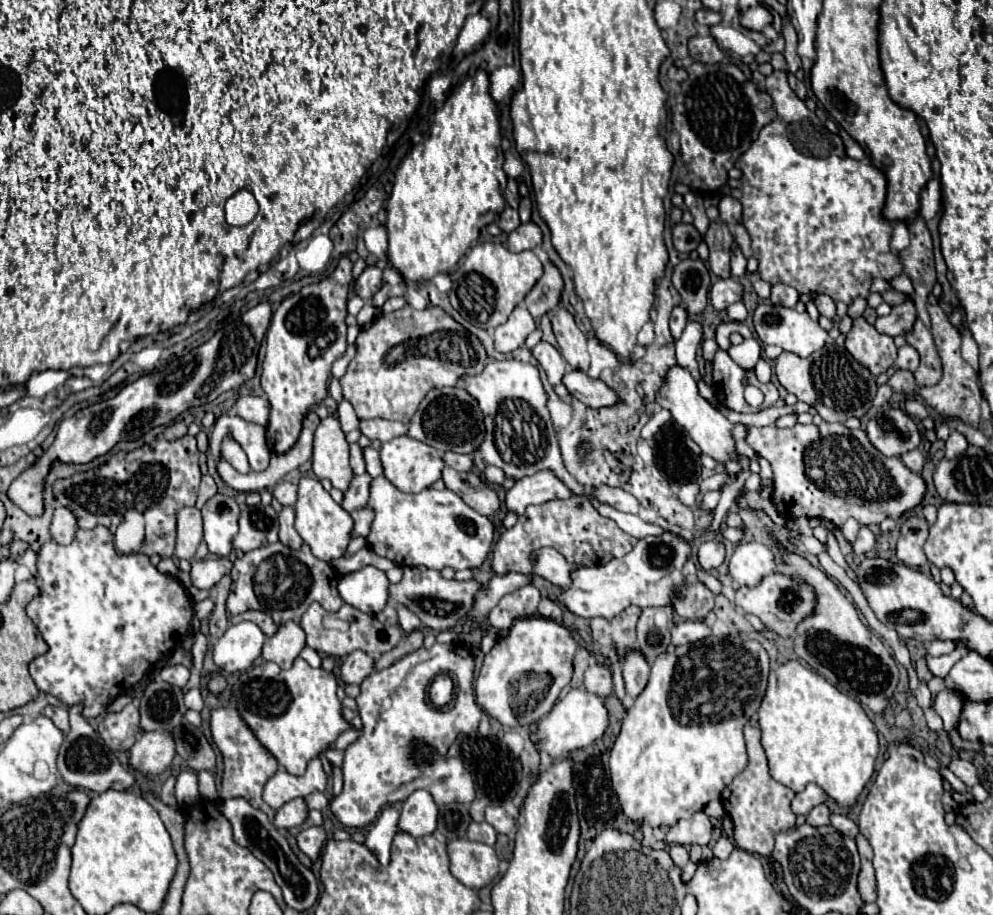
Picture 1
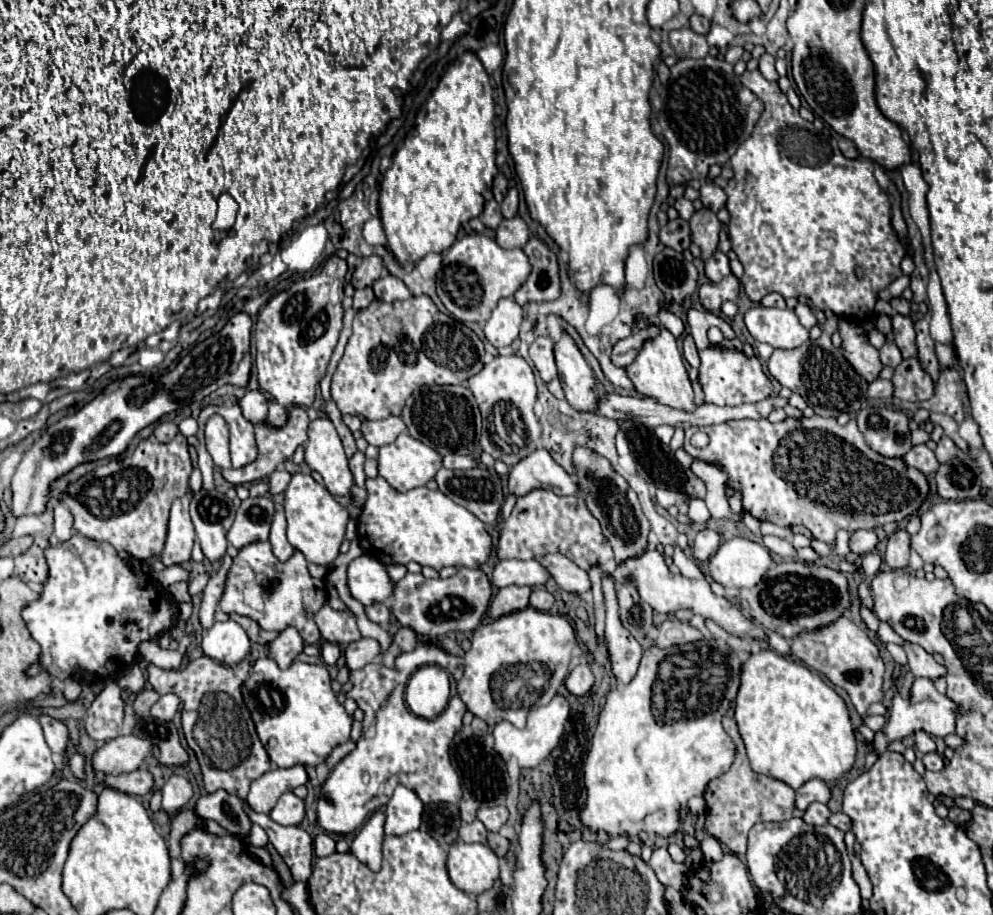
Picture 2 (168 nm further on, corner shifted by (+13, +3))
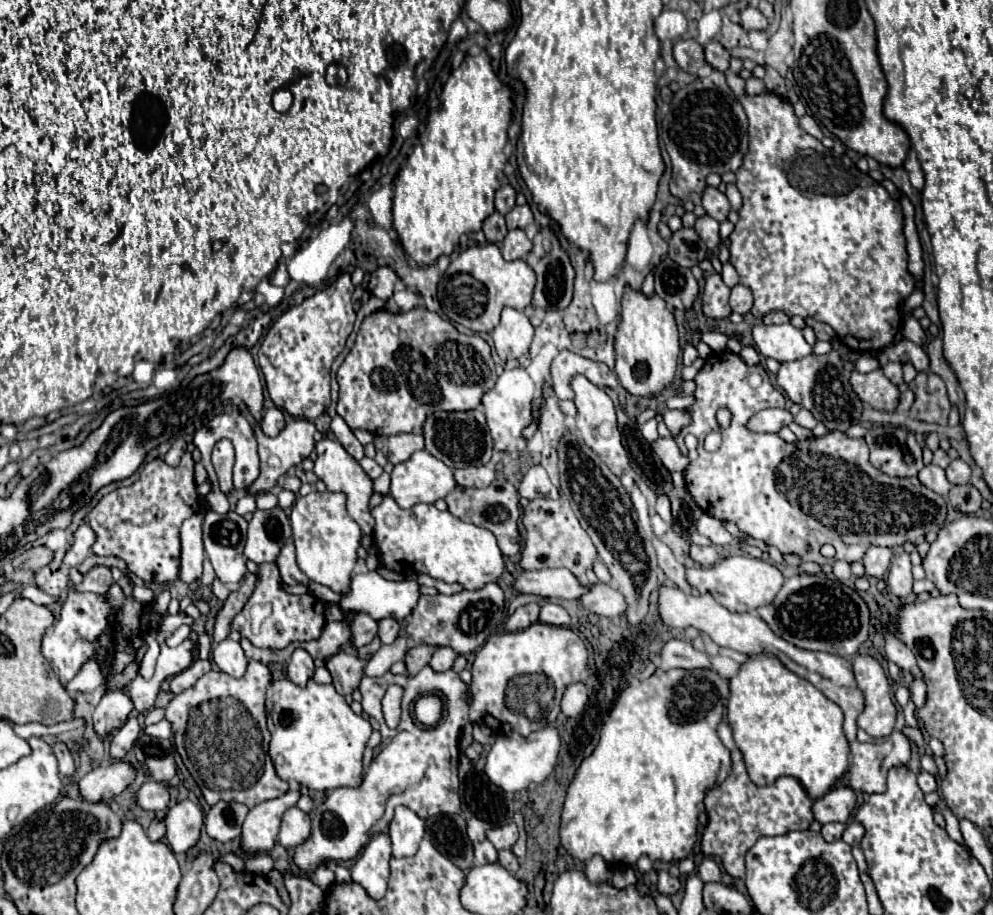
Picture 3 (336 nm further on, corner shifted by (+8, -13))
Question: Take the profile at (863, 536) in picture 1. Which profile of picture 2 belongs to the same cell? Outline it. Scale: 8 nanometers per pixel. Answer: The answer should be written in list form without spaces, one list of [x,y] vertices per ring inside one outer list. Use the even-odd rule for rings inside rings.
[[[856,530],[854,534],[850,534],[850,550],[854,554],[864,556],[866,552],[872,552],[876,544],[878,544],[878,538],[874,530]]]

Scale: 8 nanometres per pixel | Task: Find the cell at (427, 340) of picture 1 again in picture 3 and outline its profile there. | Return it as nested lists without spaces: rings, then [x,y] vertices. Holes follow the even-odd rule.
[[[417,306],[405,314],[391,314],[377,310],[369,314],[357,334],[357,342],[337,370],[339,404],[337,414],[349,424],[351,430],[365,428],[375,436],[393,434],[423,434],[423,420],[431,412],[465,412],[475,410],[487,390],[495,386],[497,372],[491,358],[491,348],[481,336],[461,334],[451,322],[443,320],[437,312]]]

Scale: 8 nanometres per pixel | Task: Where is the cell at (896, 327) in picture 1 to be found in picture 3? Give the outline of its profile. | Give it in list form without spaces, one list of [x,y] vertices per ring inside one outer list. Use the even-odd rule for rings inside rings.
[[[901,340],[901,342],[897,342],[891,348],[882,348],[878,351],[877,357],[881,365],[886,364],[888,361],[901,362],[901,364],[909,362],[909,364],[915,366],[917,372],[929,370],[929,358],[927,358],[927,354],[923,352],[921,346],[913,344],[911,340]]]

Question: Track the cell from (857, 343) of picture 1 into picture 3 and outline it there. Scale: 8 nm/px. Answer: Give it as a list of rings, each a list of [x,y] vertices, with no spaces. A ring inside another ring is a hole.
[[[873,370],[869,374],[851,374],[851,386],[853,392],[863,400],[863,404],[869,404],[875,410],[881,412],[893,412],[899,402],[899,390],[895,384],[889,382],[889,378],[883,374],[883,370]]]

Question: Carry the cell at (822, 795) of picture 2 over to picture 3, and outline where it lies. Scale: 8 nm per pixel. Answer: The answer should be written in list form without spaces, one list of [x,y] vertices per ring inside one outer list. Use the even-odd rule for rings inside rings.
[[[837,788],[819,798],[813,806],[815,820],[821,824],[827,822],[847,822],[855,810],[855,792],[851,788]]]

